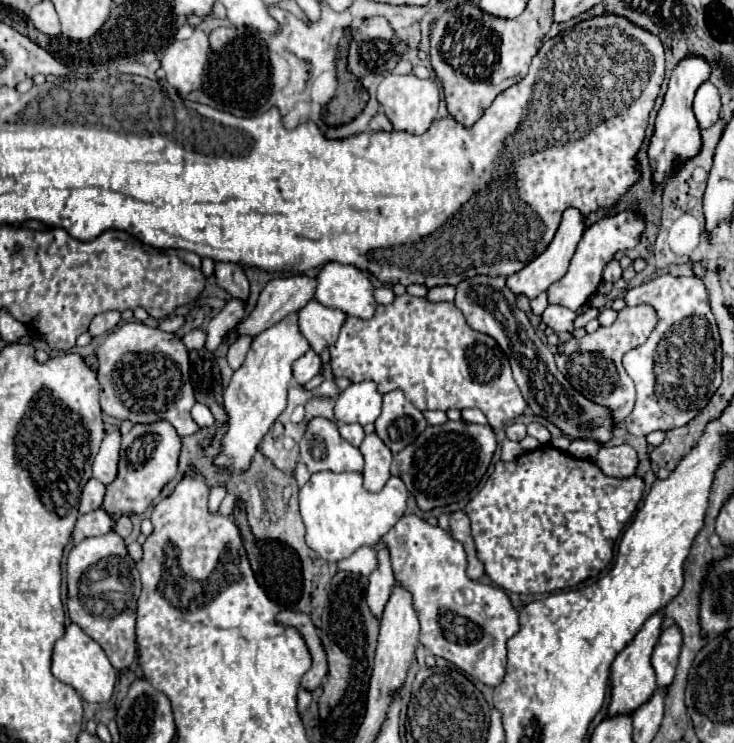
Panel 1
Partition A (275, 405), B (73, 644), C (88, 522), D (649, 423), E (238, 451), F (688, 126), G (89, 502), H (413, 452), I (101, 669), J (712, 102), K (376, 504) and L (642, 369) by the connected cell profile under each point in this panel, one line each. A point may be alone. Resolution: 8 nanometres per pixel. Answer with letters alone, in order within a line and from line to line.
A E
B I
C
D L
F
G
H
J
K

